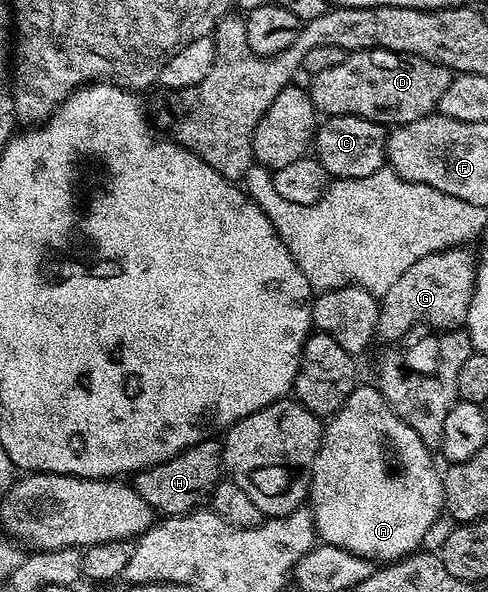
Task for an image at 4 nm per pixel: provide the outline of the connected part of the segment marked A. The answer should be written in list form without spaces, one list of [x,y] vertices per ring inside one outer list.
[[[355,386],[354,392],[348,397],[348,401],[344,401],[341,409],[336,414],[329,416],[328,422],[325,424],[322,433],[322,444],[318,450],[314,470],[310,476],[308,507],[314,517],[314,530],[317,538],[322,543],[331,543],[340,549],[348,549],[352,553],[371,561],[397,561],[405,559],[407,555],[415,554],[425,544],[422,542],[425,541],[426,534],[433,529],[434,522],[438,519],[438,514],[441,516],[444,511],[442,475],[440,471],[434,468],[434,459],[430,455],[433,455],[431,448],[426,447],[424,441],[420,441],[420,437],[416,437],[416,433],[413,432],[412,428],[404,425],[404,421],[400,421],[400,417],[396,417],[396,413],[390,408],[388,401],[383,397],[377,386]]]

